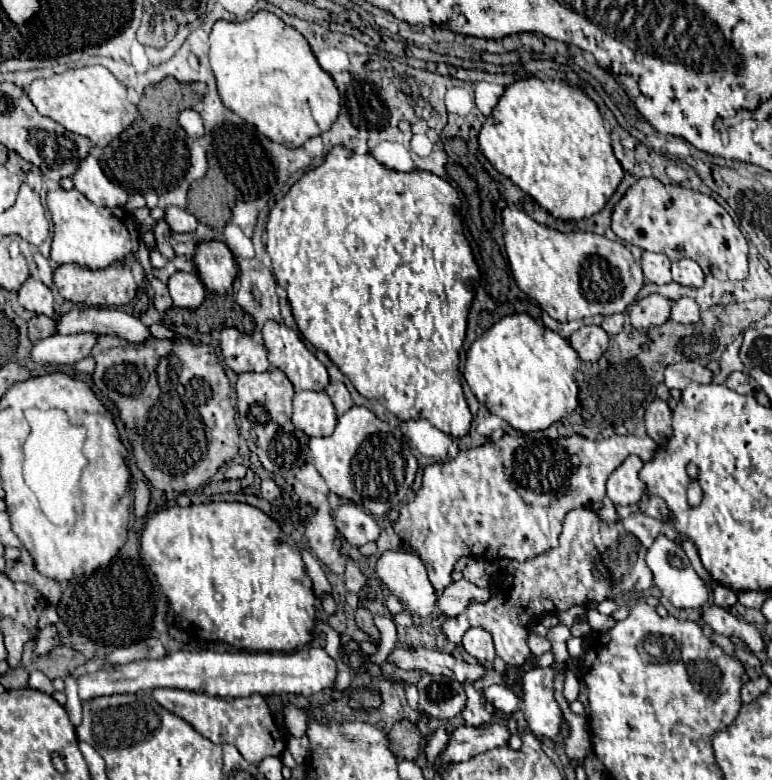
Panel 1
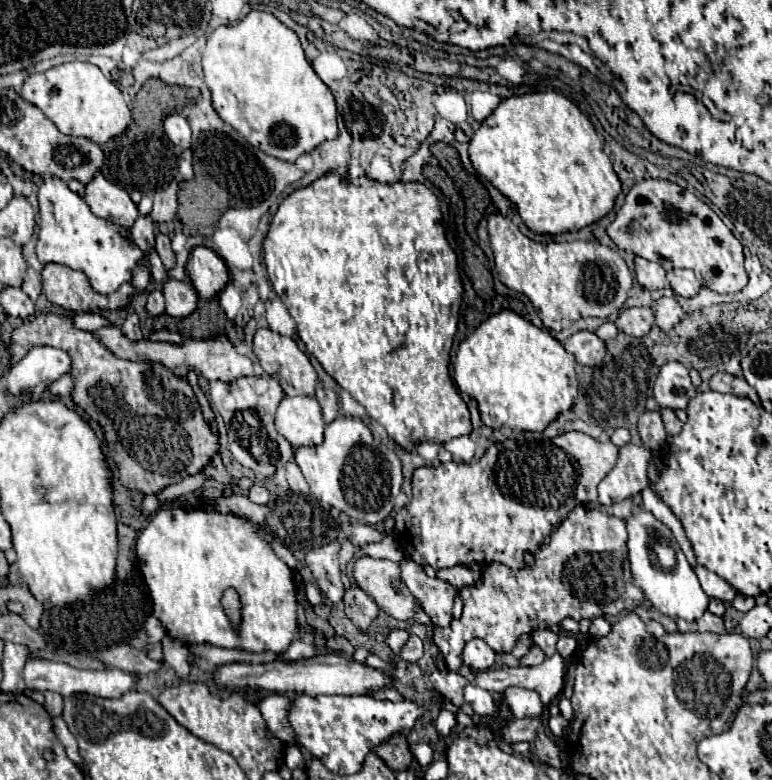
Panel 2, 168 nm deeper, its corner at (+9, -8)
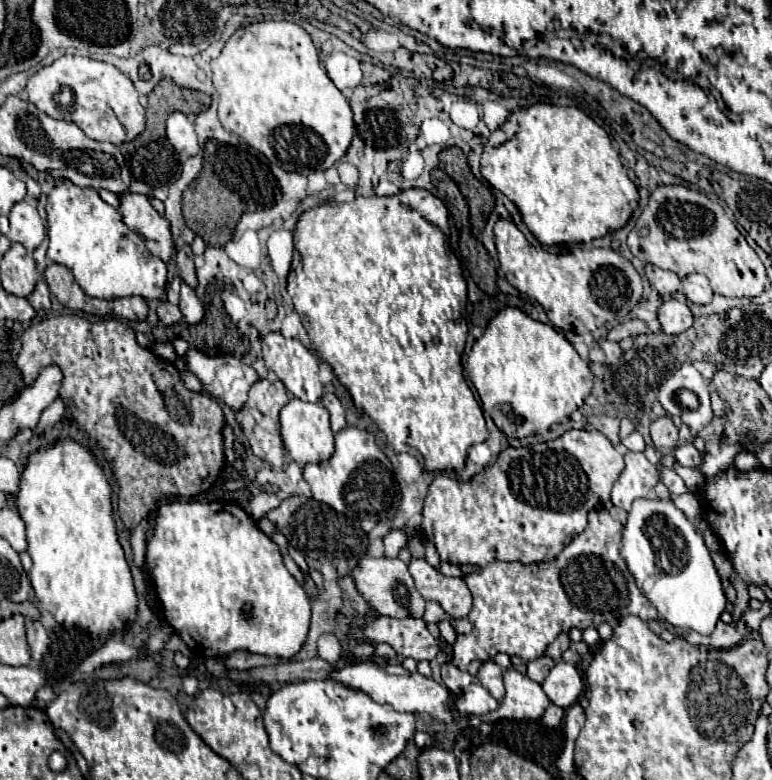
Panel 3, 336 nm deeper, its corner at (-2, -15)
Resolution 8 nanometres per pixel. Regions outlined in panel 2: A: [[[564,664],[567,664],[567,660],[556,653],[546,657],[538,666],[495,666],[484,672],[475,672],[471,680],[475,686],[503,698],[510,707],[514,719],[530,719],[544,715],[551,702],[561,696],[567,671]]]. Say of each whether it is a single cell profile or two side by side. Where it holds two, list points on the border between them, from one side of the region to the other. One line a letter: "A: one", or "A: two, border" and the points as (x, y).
A: two, border (499, 695), (507, 687), (518, 685), (535, 691), (547, 708)

